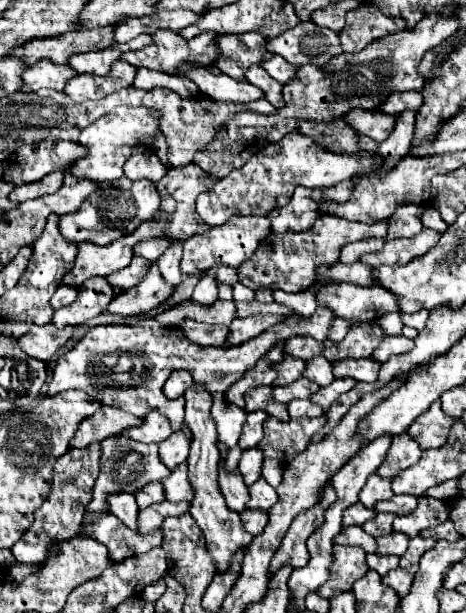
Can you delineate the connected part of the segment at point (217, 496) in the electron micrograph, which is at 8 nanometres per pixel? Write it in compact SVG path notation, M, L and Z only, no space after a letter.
M190 387L186 389L186 425L192 431L192 447L188 455L188 471L190 471L190 483L196 491L194 501L190 503L190 515L194 517L196 525L202 529L206 543L208 543L208 553L216 563L216 573L224 573L230 567L230 561L234 553L240 547L248 547L252 543L252 535L244 531L240 523L240 515L236 511L230 511L224 503L224 495L218 487L218 461L220 461L220 451L216 447L216 437L218 431L214 431L214 419L210 419L210 407L212 399L202 391L202 387Z

